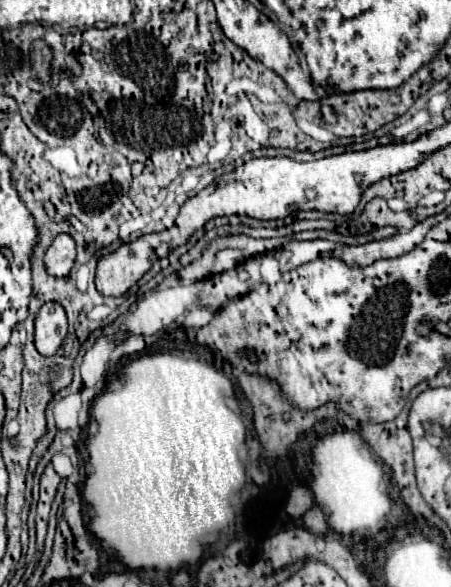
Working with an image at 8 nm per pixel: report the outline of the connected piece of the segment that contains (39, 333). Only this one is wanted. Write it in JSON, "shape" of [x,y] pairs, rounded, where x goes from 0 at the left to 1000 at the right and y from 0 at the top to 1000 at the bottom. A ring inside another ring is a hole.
{"shape":[[[100,514],[78,542],[78,593],[95,606],[118,606],[149,569],[149,538],[135,518]]]}

